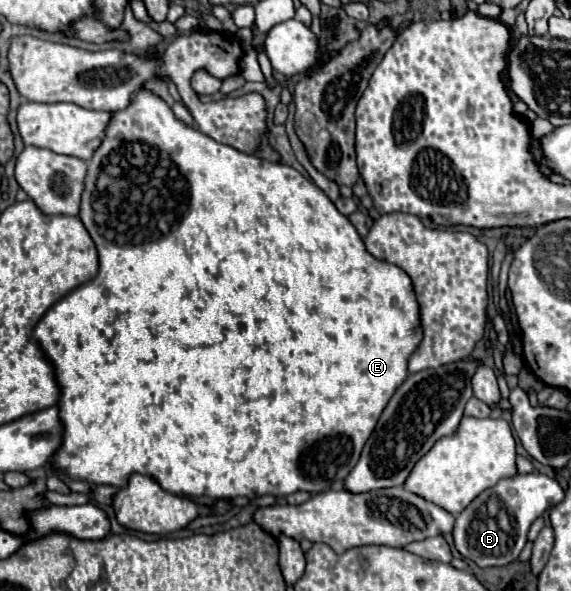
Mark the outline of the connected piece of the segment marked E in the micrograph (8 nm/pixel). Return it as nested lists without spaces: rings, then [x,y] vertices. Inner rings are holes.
[[[138,89],[126,109],[114,111],[110,115],[110,123],[106,127],[104,141],[100,143],[100,147],[94,151],[94,155],[88,161],[88,173],[86,173],[86,179],[84,179],[84,191],[82,191],[82,203],[80,203],[78,217],[84,223],[86,231],[90,233],[90,237],[92,237],[92,241],[98,249],[98,261],[100,261],[98,275],[92,281],[88,281],[88,283],[80,285],[78,289],[74,289],[72,293],[68,293],[66,297],[62,297],[56,305],[52,305],[32,331],[32,337],[40,343],[40,349],[44,351],[44,355],[48,357],[48,361],[54,367],[56,383],[60,387],[58,417],[60,417],[60,423],[62,423],[64,431],[62,431],[60,449],[50,457],[50,465],[54,469],[62,469],[70,479],[88,481],[88,483],[94,483],[94,485],[116,485],[116,487],[126,487],[130,475],[136,471],[136,473],[142,473],[142,475],[152,475],[170,493],[184,493],[184,495],[192,495],[192,497],[206,495],[206,497],[212,497],[212,499],[290,495],[294,491],[322,493],[334,481],[346,479],[346,475],[358,463],[362,447],[364,447],[366,439],[370,437],[370,433],[374,431],[382,409],[386,407],[388,399],[394,395],[396,387],[400,387],[400,383],[406,379],[406,375],[408,375],[408,355],[412,355],[412,351],[416,349],[416,343],[420,343],[418,303],[416,303],[416,297],[414,297],[414,291],[412,291],[412,283],[410,283],[408,275],[404,275],[404,271],[400,271],[400,267],[384,263],[384,261],[368,255],[360,235],[356,233],[356,229],[348,221],[348,217],[340,215],[338,209],[334,207],[334,203],[312,181],[308,181],[302,173],[298,173],[296,169],[292,169],[288,165],[270,163],[270,161],[262,161],[256,155],[240,153],[238,149],[234,149],[230,145],[224,145],[224,143],[218,143],[212,137],[204,135],[202,131],[198,131],[194,127],[188,127],[184,121],[176,119],[176,115],[166,105],[166,101],[162,97],[158,97],[156,93],[152,93],[150,89]]]

